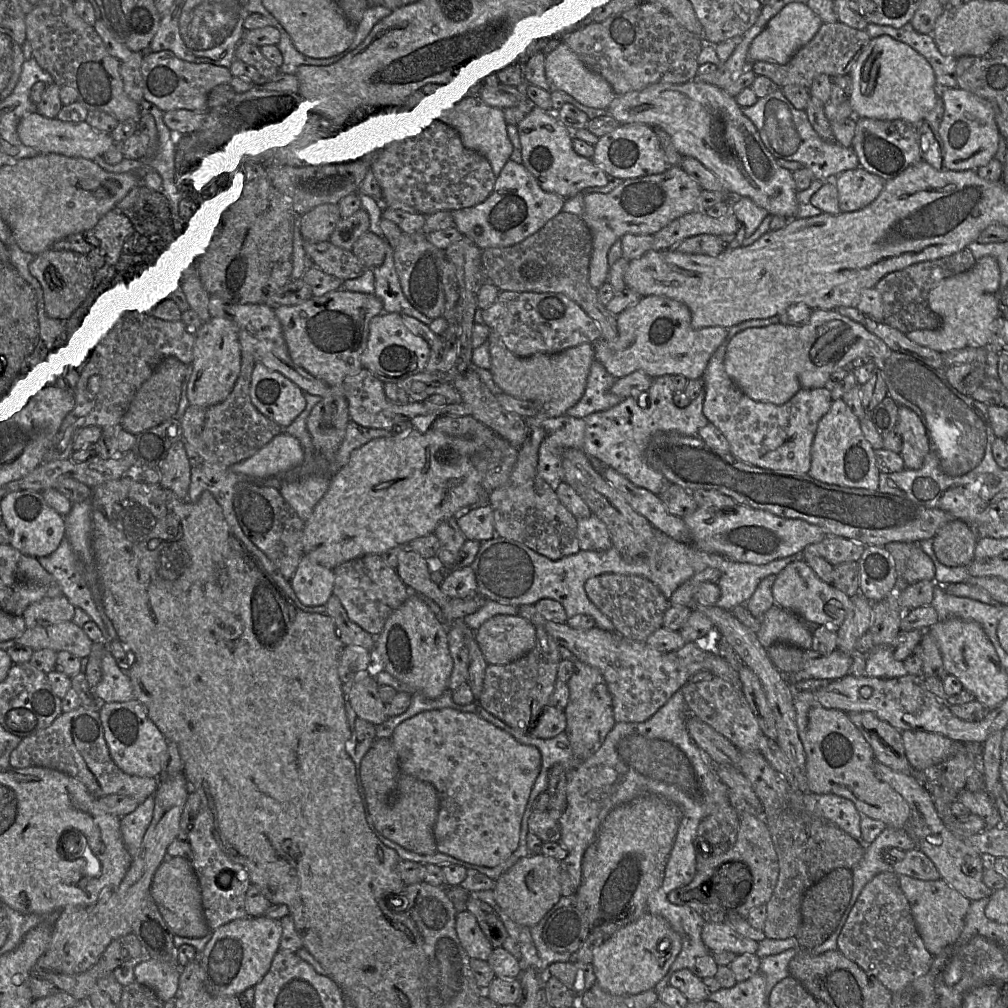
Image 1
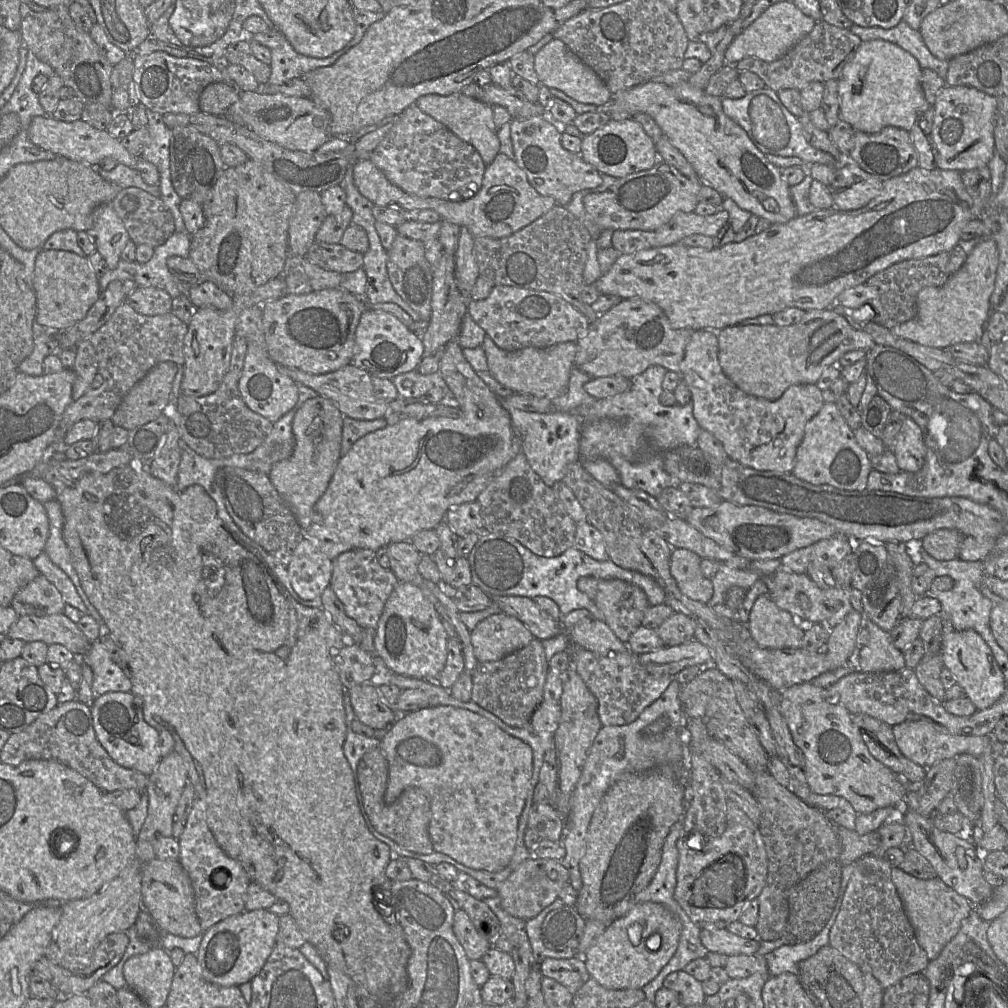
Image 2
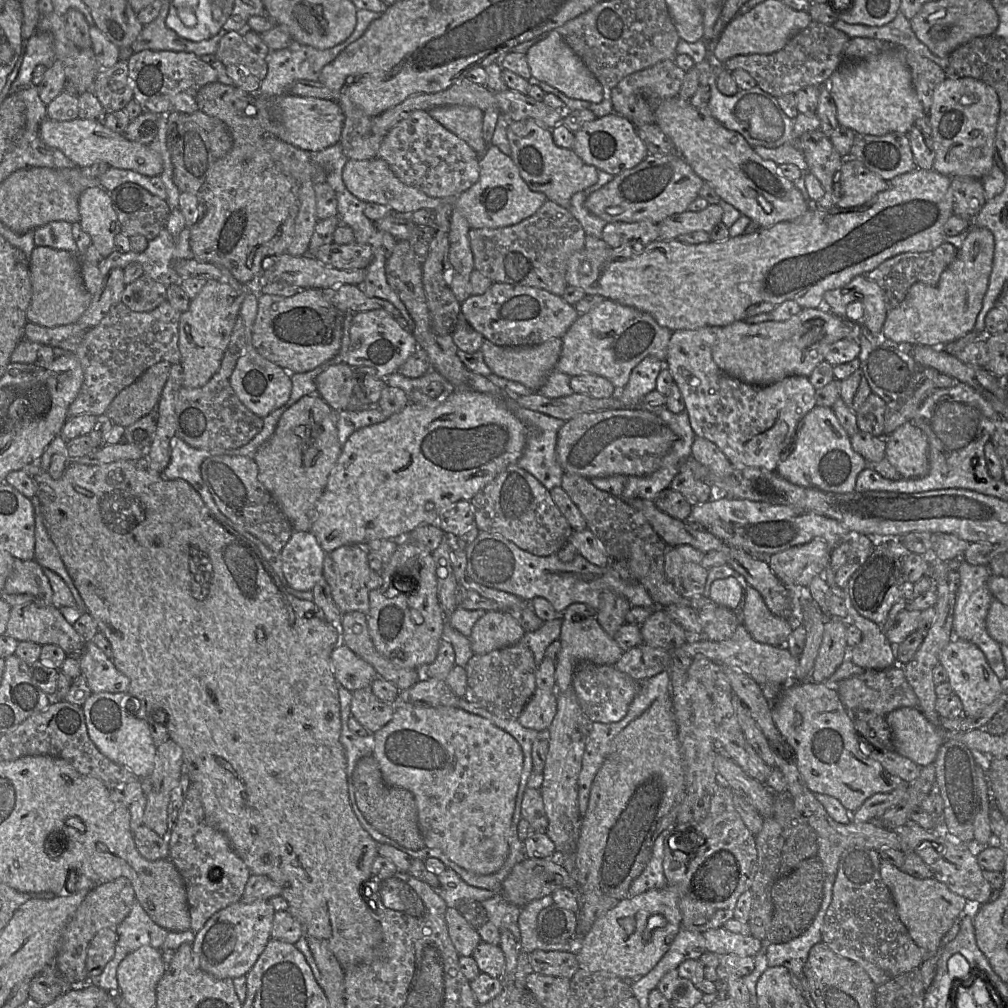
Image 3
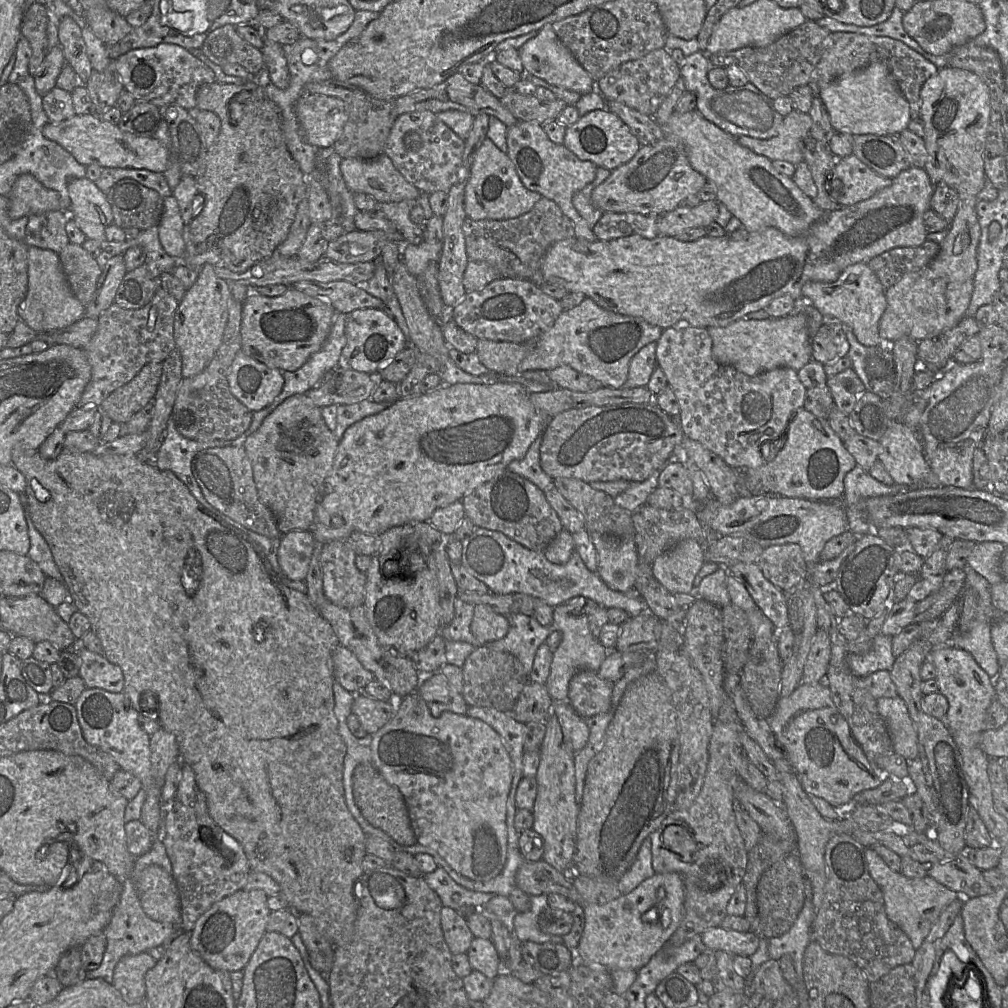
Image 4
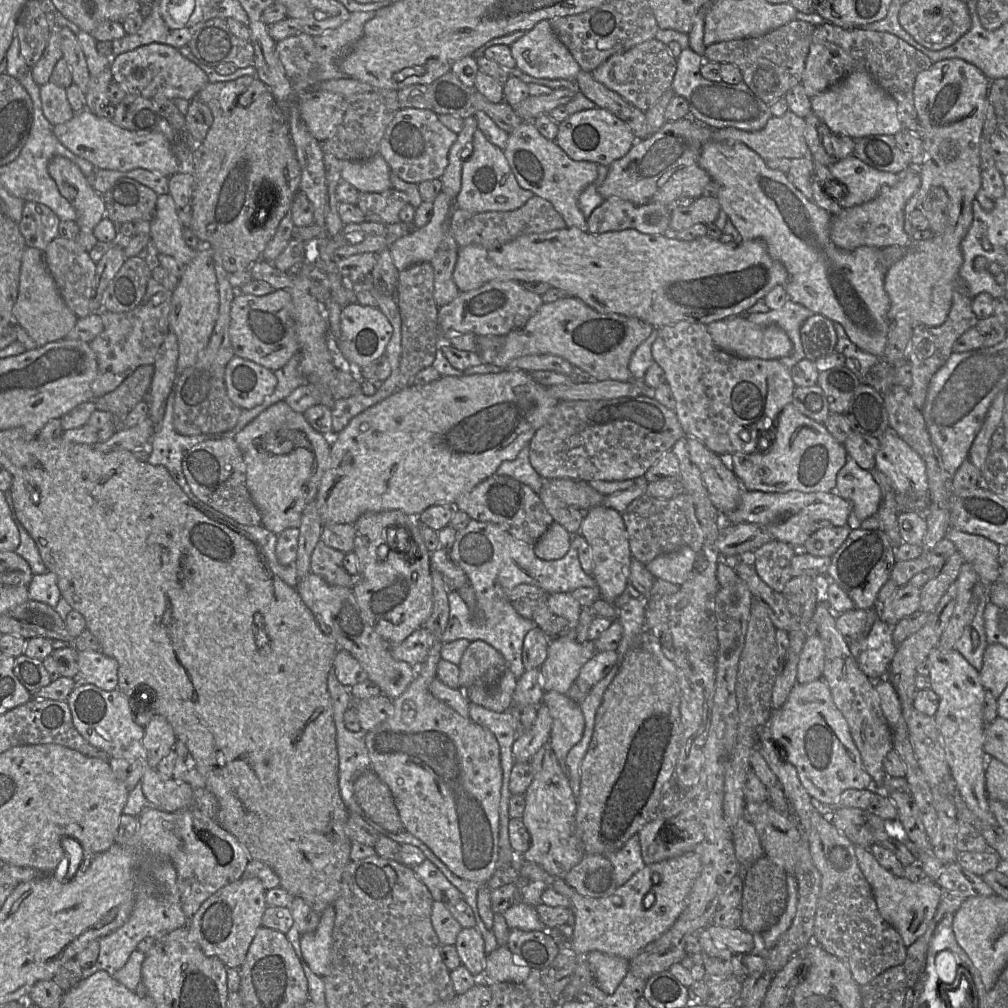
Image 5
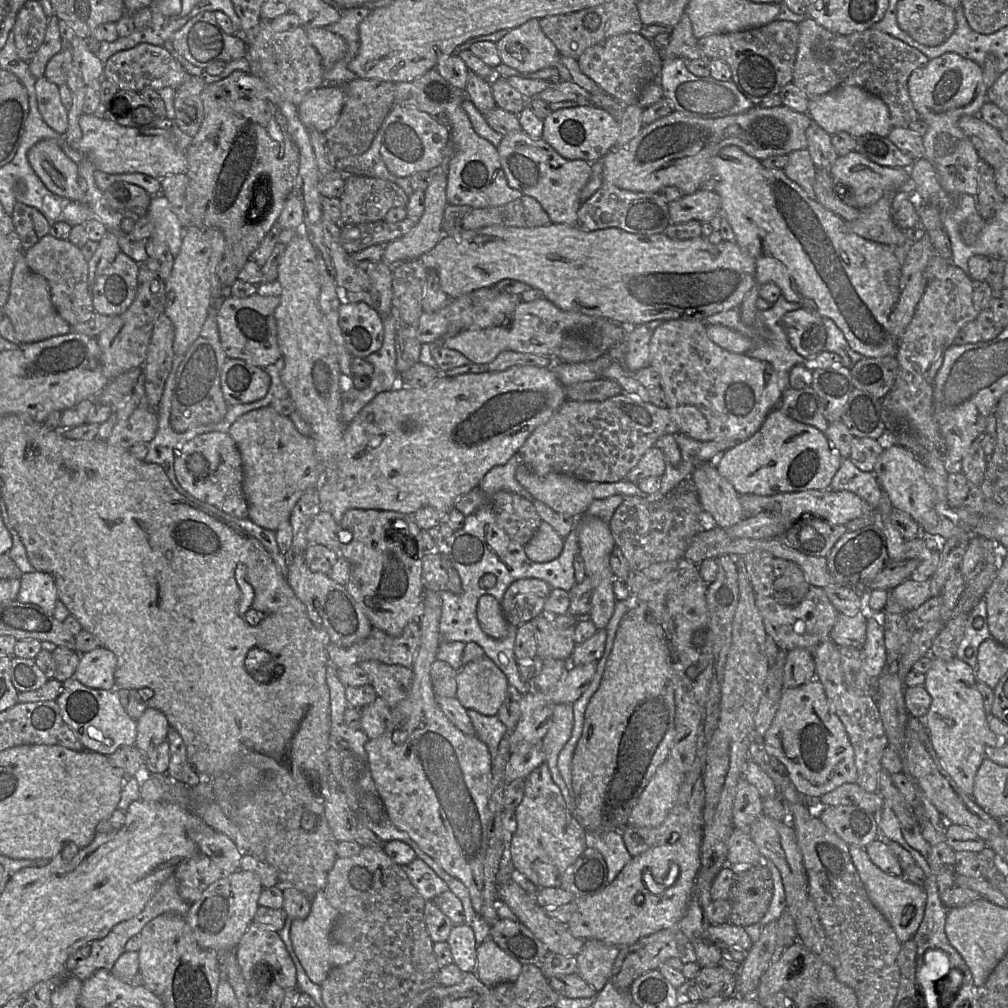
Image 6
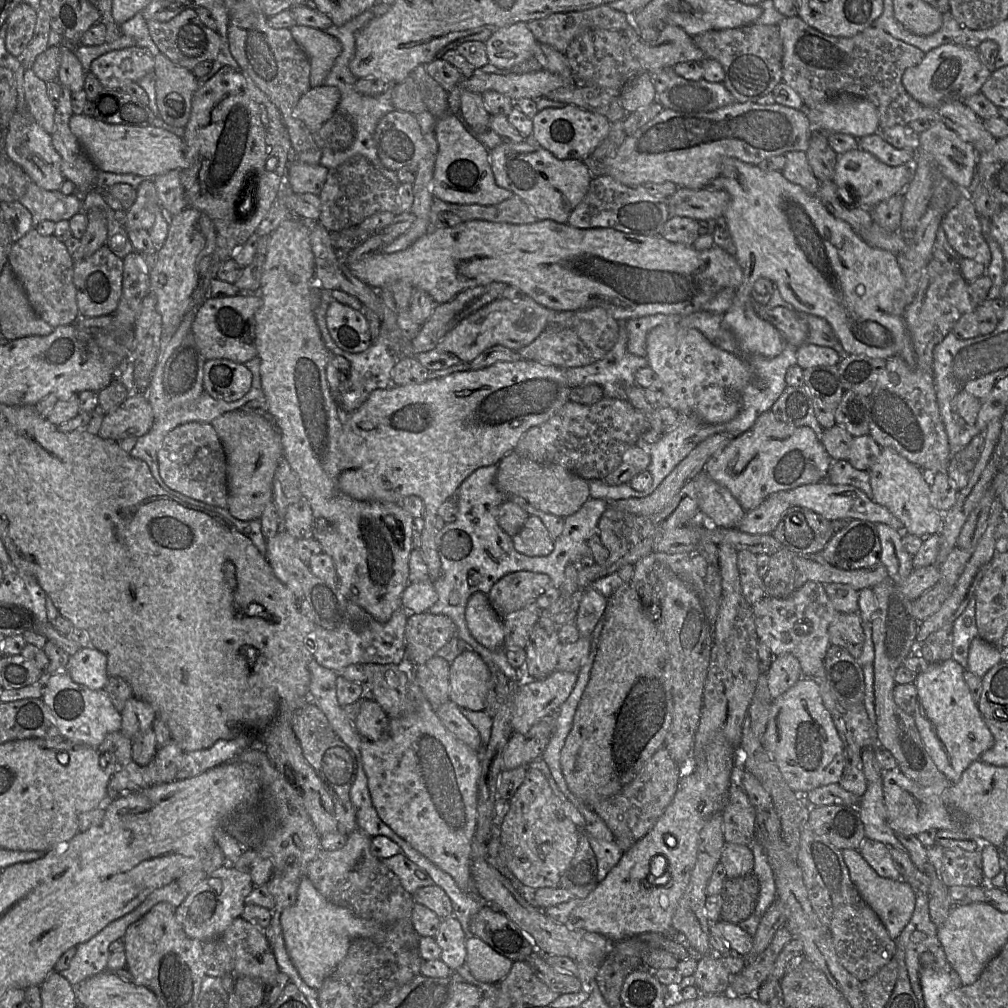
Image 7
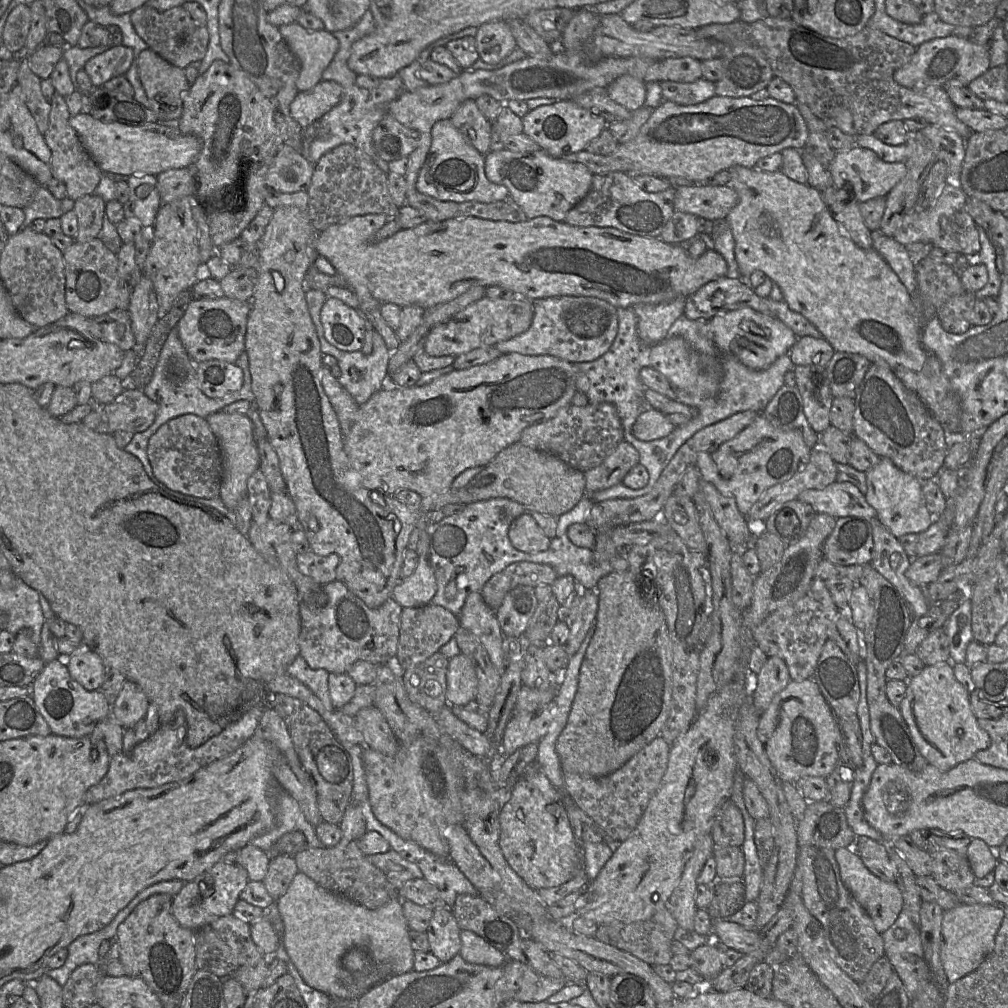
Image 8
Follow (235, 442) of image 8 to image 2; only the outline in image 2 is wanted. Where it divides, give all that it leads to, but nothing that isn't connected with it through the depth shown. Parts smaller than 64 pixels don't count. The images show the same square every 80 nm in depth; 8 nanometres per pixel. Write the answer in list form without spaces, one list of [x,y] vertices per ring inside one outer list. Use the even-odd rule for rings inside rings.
[[[321,395],[307,399],[292,420],[292,454],[274,464],[268,473],[271,483],[289,506],[303,531],[310,525],[314,504],[325,492],[340,458],[343,418],[344,415],[331,400]]]

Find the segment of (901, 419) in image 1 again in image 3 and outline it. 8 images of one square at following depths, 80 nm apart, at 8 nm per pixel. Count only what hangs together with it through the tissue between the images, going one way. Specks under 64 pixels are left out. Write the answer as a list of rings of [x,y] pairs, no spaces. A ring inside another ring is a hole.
[[[906,422],[885,437],[885,458],[902,478],[924,477],[929,472],[929,444],[923,431]]]

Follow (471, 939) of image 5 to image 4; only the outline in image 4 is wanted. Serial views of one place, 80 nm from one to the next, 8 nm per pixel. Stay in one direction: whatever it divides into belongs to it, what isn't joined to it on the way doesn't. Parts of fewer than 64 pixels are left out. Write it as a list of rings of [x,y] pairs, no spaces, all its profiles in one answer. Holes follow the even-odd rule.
[[[474,937],[467,956],[473,970],[479,971],[491,980],[504,971],[502,960],[490,939]]]

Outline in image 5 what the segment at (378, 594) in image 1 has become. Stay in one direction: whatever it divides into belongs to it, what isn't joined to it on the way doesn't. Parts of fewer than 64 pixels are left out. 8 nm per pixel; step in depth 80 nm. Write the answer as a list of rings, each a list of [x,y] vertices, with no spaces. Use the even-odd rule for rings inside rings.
[[[318,542],[311,558],[311,572],[320,576],[328,584],[342,586],[352,590],[354,577],[343,566],[345,553]]]

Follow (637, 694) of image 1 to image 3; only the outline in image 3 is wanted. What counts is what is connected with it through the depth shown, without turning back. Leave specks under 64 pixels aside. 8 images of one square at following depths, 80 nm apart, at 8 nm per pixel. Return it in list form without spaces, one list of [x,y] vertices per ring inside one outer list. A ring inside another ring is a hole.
[[[465,575],[459,583],[466,589],[474,590],[481,596],[499,603],[516,619],[526,632],[536,631],[543,624],[534,612],[531,602],[516,595],[486,587]],[[581,662],[574,671],[571,688],[575,692],[584,715],[591,722],[615,723],[623,719],[639,691],[639,681],[619,671],[614,665]]]

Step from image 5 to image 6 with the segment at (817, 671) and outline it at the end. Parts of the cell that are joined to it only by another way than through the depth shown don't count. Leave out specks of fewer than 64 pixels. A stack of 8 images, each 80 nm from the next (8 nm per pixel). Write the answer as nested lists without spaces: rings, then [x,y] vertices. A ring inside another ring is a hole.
[[[796,648],[787,652],[783,673],[785,690],[807,683],[815,677],[815,660],[810,650]]]

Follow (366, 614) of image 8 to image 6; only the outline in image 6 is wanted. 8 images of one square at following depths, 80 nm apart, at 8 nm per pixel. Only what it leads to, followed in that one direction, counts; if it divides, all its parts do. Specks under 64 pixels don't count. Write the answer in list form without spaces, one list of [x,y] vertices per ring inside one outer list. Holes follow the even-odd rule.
[[[413,621],[400,636],[390,636],[380,629],[372,628],[367,638],[349,647],[329,643],[327,652],[329,664],[337,669],[370,660],[411,668],[420,644],[420,625],[418,621]]]

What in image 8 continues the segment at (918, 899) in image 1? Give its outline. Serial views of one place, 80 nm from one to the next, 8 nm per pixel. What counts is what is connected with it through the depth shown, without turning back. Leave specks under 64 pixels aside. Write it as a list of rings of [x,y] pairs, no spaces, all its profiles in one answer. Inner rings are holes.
[[[853,848],[836,849],[835,859],[844,885],[870,916],[875,929],[880,934],[887,931],[903,911],[903,897],[898,885],[895,882],[883,881],[871,873]]]

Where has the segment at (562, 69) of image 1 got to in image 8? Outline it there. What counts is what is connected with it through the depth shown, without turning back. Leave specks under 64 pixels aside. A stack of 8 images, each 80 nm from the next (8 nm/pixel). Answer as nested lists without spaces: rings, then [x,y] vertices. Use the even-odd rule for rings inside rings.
[[[503,20],[482,24],[474,38],[479,58],[489,64],[500,63],[517,48],[510,27]]]

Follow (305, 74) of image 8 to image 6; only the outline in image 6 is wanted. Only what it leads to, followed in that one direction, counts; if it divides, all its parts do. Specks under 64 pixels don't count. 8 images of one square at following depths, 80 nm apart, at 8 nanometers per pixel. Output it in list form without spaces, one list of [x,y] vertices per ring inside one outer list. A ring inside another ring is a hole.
[[[305,28],[305,32],[309,42],[321,56],[324,74],[345,53],[345,42],[342,37],[324,28]]]

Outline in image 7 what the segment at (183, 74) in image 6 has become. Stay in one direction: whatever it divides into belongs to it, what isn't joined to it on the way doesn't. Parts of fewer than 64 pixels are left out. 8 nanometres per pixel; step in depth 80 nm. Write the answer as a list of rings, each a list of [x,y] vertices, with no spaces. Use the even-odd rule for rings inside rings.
[[[132,46],[103,54],[92,61],[90,71],[105,88],[119,89],[124,82],[136,82],[152,74],[154,55],[144,47]]]

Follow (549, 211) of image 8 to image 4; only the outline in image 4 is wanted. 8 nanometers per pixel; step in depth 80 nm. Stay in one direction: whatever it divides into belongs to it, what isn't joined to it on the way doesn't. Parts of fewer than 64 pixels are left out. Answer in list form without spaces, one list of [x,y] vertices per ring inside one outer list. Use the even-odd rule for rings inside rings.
[[[518,121],[507,129],[506,140],[508,147],[506,154],[514,164],[523,185],[528,190],[554,201],[563,214],[573,222],[576,237],[589,242],[597,241],[587,222],[572,204],[573,196],[595,179],[597,166],[591,161],[581,161],[563,144],[553,143],[536,121]]]

